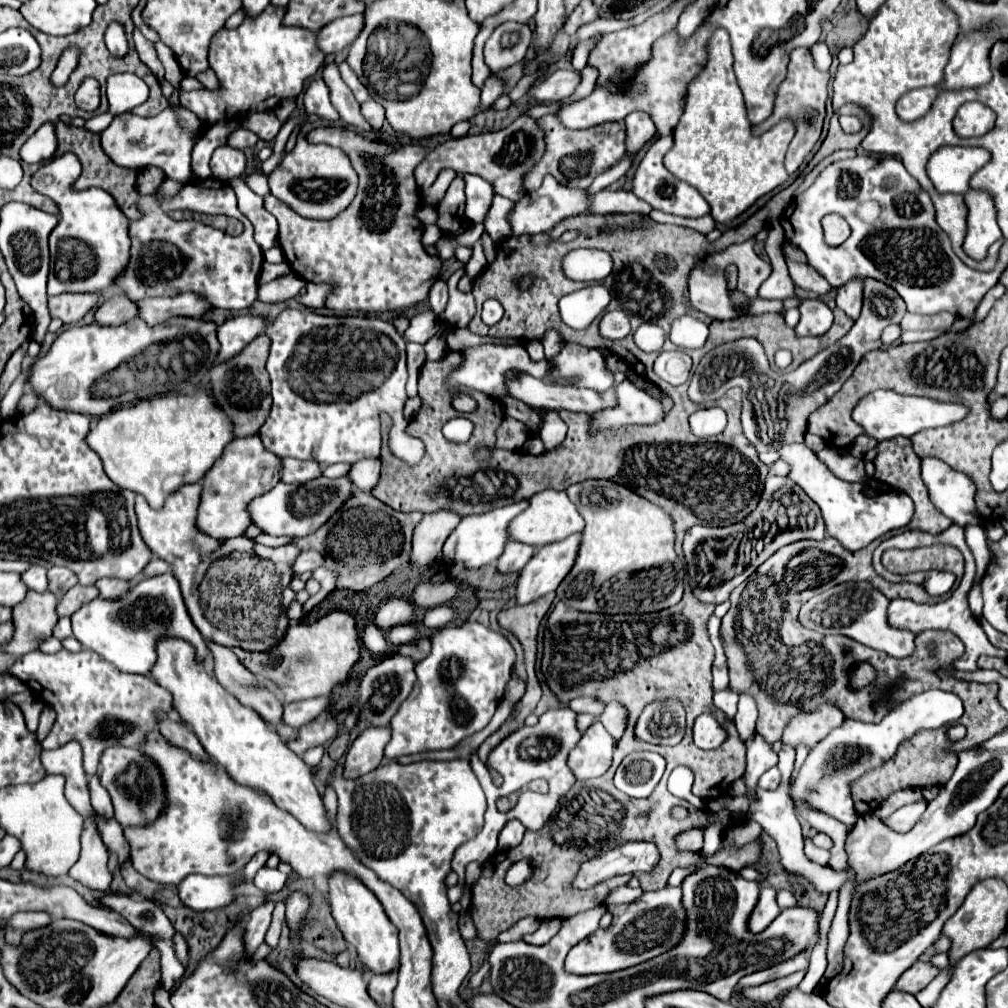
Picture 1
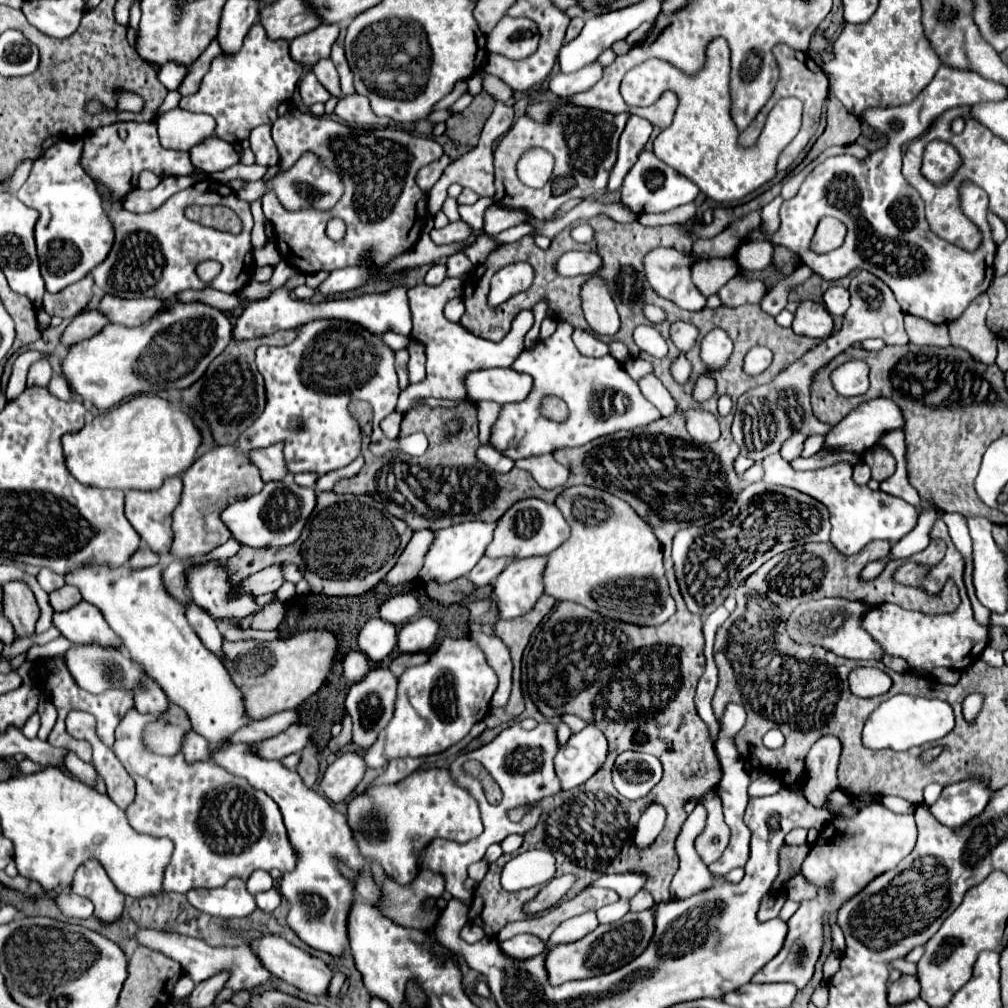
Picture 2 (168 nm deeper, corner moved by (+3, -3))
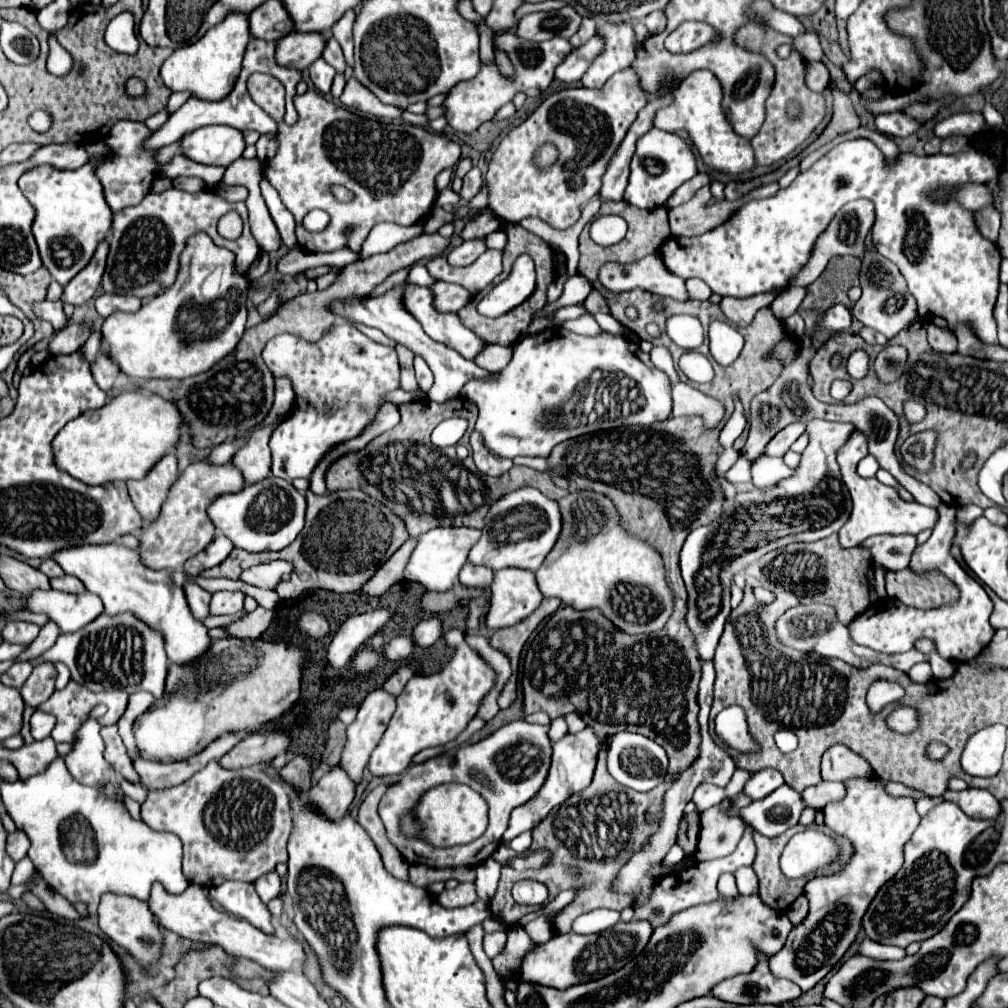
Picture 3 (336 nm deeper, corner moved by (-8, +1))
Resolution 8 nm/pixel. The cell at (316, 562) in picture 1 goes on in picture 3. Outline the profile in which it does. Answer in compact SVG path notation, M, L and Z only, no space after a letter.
M217 591L211 601L211 615L227 615L243 609L245 593L243 591Z

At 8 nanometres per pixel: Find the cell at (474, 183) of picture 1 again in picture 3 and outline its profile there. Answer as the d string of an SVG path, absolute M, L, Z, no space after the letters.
M473 167L465 177L463 177L463 187L461 187L461 199L463 201L471 201L477 193L479 193L479 189L481 189L481 185L483 185L483 177L481 177L481 171L477 169L477 167Z

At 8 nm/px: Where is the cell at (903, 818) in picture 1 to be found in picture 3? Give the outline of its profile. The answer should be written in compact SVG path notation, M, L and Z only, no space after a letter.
M871 777L867 781L863 781L863 779L847 781L845 785L849 785L845 799L825 805L823 813L825 813L825 825L833 833L839 833L839 835L847 837L855 851L853 851L849 863L843 865L837 873L819 875L819 877L809 879L809 883L805 885L805 897L809 899L809 913L799 925L793 927L791 937L785 943L785 947L775 957L769 959L769 969L775 977L789 979L789 981L797 983L803 991L813 989L835 967L835 963L843 957L843 953L849 949L849 945L853 943L853 939L859 933L861 917L867 911L867 905L873 901L875 893L891 877L895 877L895 873L901 869L901 865L903 865L903 847L911 839L913 831L917 829L917 825L921 821L921 817L916 811L916 802L913 799L909 799L909 797L891 797L887 793L881 793L883 787L881 787L879 779L875 779L875 777Z

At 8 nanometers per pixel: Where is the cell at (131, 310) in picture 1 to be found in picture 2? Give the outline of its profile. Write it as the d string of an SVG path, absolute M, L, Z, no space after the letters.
M90 309L90 311L84 311L80 315L76 315L72 319L72 323L64 329L62 337L60 337L60 345L64 349L70 349L72 345L96 335L104 325L108 325L106 317L96 313L96 309Z

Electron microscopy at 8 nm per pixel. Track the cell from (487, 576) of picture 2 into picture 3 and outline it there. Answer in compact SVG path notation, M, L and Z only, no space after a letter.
M467 563L459 573L459 581L467 587L483 587L485 589L493 581L493 571L491 571L491 567Z

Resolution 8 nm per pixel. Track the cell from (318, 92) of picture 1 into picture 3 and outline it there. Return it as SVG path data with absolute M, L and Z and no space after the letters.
M317 59L311 67L309 67L309 77L315 85L315 89L323 95L329 93L333 77L335 77L335 69L331 69L331 65L327 65L323 59Z

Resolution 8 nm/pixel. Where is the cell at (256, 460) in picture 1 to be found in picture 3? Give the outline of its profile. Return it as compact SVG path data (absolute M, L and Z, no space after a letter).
M209 461L191 463L175 481L169 497L161 509L161 515L153 523L145 523L141 529L141 559L151 569L181 569L183 563L203 551L215 539L215 525L207 515L207 507L225 493L239 493L245 487L243 473L233 463L211 465Z

